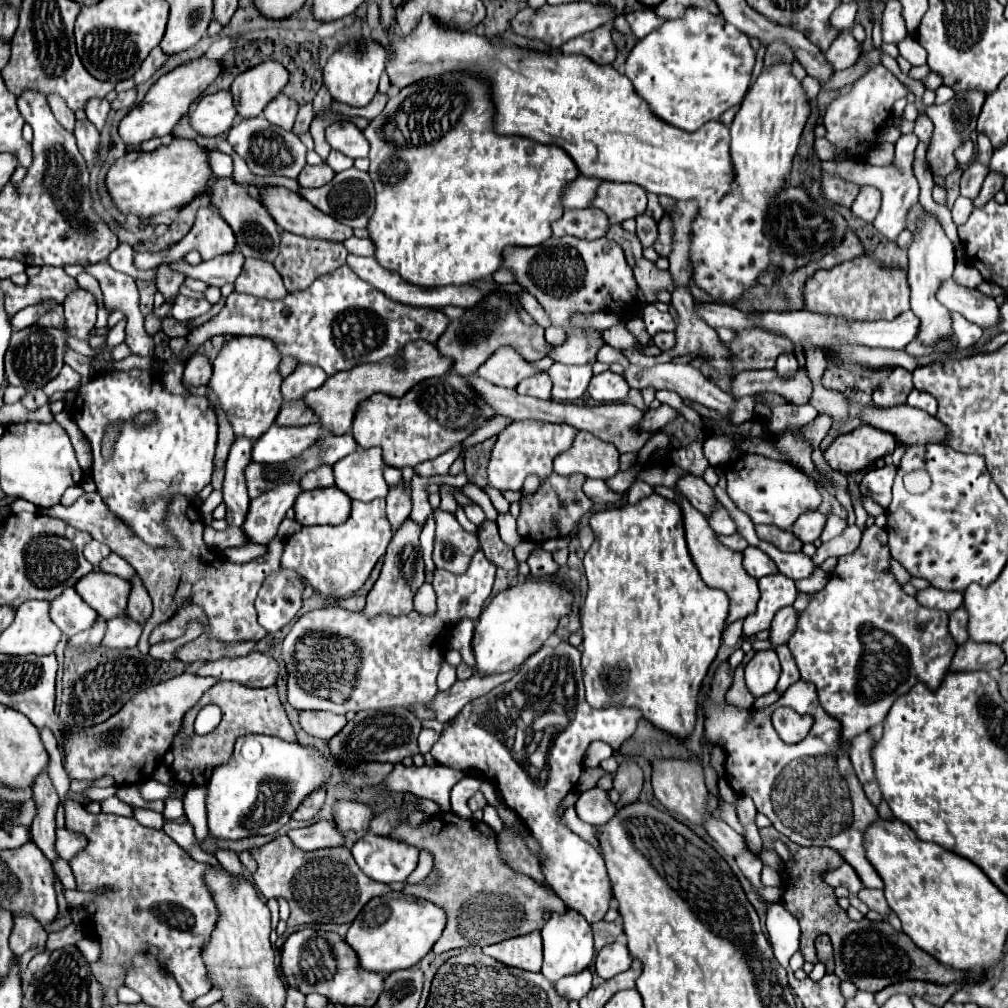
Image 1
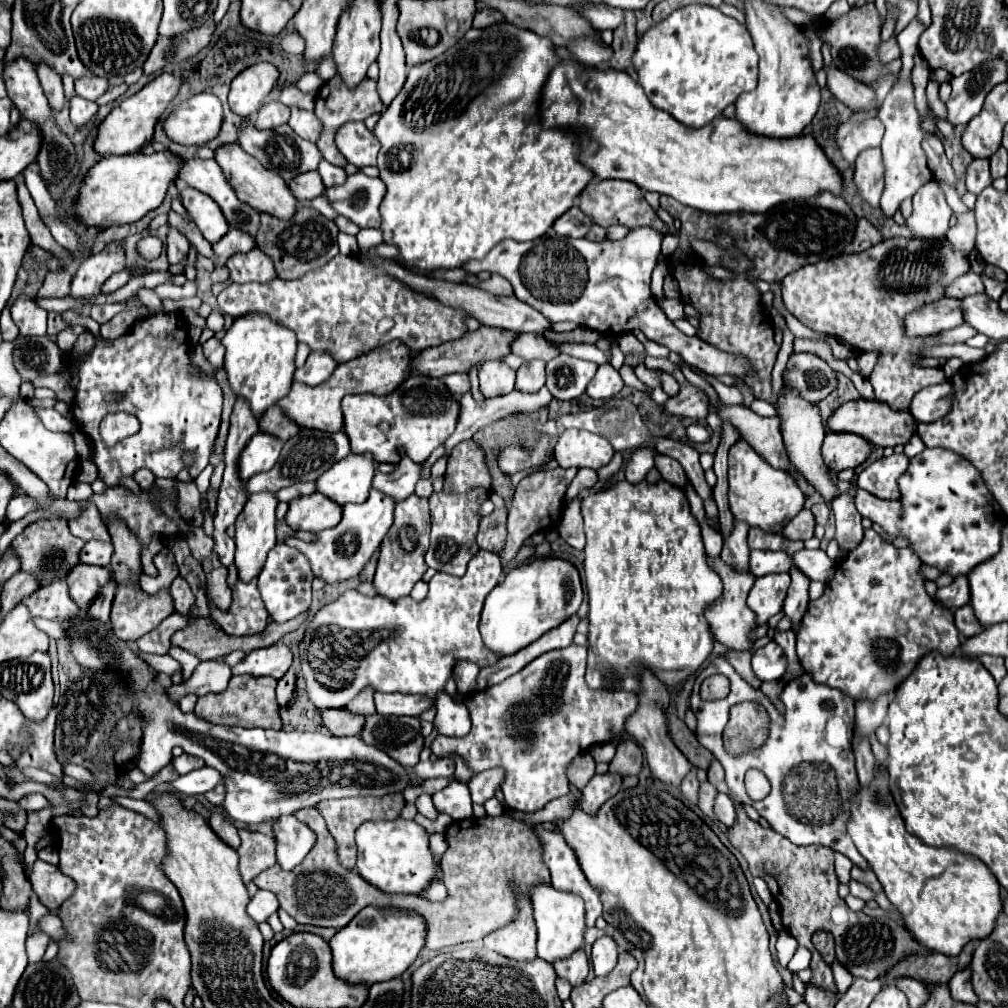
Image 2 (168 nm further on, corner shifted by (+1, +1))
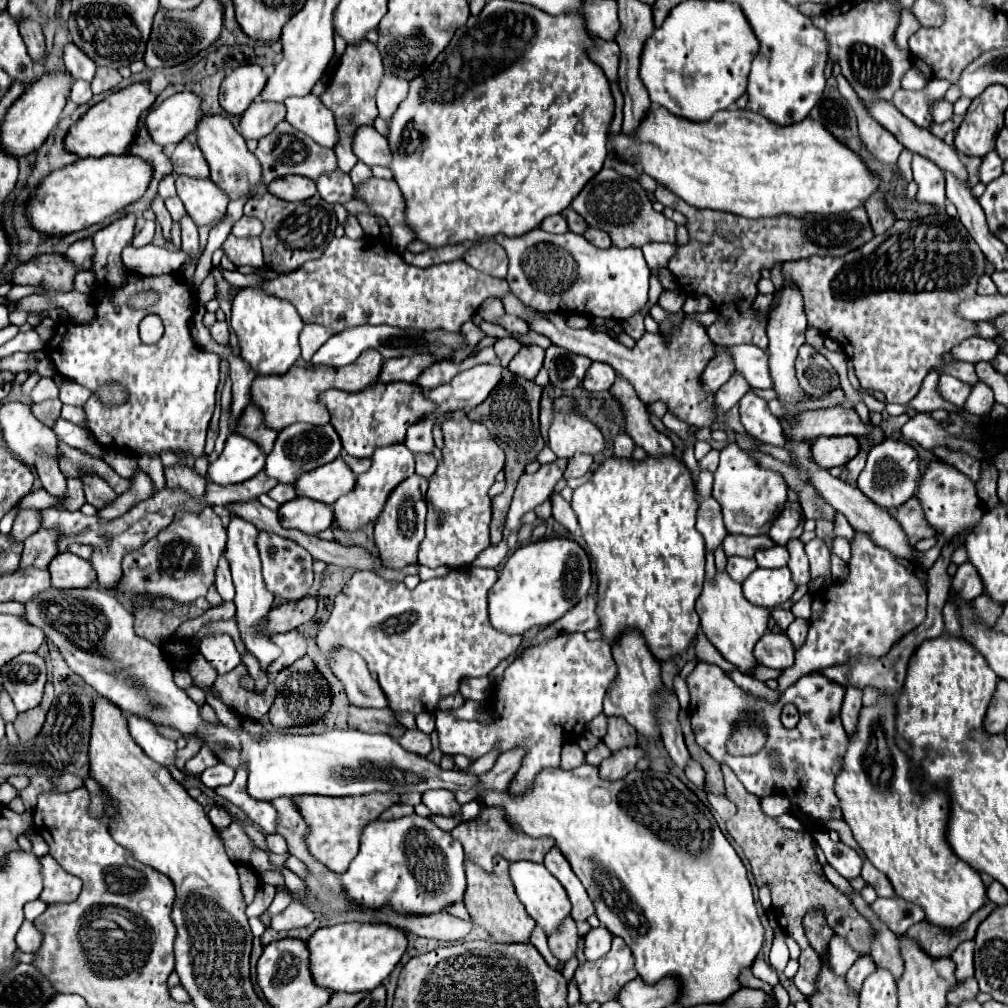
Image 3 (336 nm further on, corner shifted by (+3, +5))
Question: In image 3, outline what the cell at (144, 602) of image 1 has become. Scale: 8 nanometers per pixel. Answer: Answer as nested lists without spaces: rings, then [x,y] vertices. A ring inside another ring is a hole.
[[[88,473],[88,475],[80,475],[80,481],[84,483],[86,501],[92,503],[94,507],[102,509],[102,507],[114,503],[116,493],[114,493],[114,489],[102,477],[98,477],[94,473]]]

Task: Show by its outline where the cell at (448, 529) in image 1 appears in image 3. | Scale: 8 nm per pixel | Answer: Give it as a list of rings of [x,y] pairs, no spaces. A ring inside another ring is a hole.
[[[452,411],[442,423],[444,449],[436,473],[430,477],[426,493],[428,517],[426,537],[420,543],[418,563],[426,567],[466,567],[480,551],[490,545],[490,497],[488,489],[494,485],[498,471],[504,467],[504,451],[490,437],[484,423],[470,421],[466,411]]]

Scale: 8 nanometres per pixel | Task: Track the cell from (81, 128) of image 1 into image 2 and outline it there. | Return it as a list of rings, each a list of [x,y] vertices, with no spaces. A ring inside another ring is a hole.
[[[74,97],[70,101],[70,121],[80,129],[84,127],[98,111],[98,105],[94,101],[86,101],[82,97]]]

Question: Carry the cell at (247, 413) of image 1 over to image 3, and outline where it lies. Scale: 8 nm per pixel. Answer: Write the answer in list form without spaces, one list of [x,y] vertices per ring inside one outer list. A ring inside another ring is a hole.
[[[244,287],[232,301],[230,325],[240,341],[240,357],[246,359],[258,375],[286,373],[300,357],[298,335],[304,321],[296,313],[296,307],[284,299],[272,297],[258,287]]]

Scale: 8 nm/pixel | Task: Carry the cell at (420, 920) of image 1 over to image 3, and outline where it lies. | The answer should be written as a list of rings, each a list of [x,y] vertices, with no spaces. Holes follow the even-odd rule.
[[[340,923],[316,929],[306,945],[310,949],[310,973],[320,987],[338,993],[356,993],[376,989],[396,967],[406,951],[406,937],[400,929],[372,923]]]

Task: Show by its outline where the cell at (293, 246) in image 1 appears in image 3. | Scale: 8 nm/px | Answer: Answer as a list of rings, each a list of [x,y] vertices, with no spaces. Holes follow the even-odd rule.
[[[260,189],[244,205],[244,215],[258,217],[264,223],[264,231],[260,235],[262,249],[264,249],[264,263],[276,273],[290,273],[300,265],[304,265],[306,261],[318,259],[338,225],[334,207],[326,203],[320,195],[314,195],[306,201],[288,203],[270,195],[266,189]]]

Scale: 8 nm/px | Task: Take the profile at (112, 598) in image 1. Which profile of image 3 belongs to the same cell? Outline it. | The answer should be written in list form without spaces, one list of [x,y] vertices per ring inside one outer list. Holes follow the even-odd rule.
[[[58,553],[48,565],[52,587],[70,589],[70,587],[88,587],[96,579],[96,571],[90,561],[80,559],[72,553]]]

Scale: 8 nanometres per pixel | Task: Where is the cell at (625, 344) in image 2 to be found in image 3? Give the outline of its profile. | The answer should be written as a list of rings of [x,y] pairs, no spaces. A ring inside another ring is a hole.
[[[720,353],[720,357],[714,357],[702,373],[702,385],[706,391],[716,393],[730,379],[732,373],[732,357],[728,357],[728,353]]]

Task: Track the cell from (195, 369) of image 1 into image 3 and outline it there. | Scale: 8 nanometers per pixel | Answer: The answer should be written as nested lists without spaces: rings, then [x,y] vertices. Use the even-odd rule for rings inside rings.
[[[216,321],[212,327],[210,327],[210,333],[212,333],[212,339],[220,345],[228,345],[228,339],[230,339],[230,329],[228,329],[228,323],[226,321]]]

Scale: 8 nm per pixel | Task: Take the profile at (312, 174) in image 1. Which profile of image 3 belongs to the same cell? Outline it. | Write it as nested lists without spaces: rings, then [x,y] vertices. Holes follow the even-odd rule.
[[[300,175],[280,177],[280,179],[272,181],[270,185],[266,185],[266,189],[274,197],[282,197],[284,201],[304,201],[304,199],[310,199],[312,195],[316,195],[316,183],[312,179],[300,177]]]

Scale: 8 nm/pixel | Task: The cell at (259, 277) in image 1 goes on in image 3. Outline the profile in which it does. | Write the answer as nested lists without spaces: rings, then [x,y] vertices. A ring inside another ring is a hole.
[[[230,233],[222,245],[222,251],[236,267],[240,265],[262,267],[264,265],[260,237],[232,237]]]

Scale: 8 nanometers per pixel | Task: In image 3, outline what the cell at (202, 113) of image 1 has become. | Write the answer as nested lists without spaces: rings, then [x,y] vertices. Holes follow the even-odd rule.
[[[182,91],[150,109],[144,125],[152,141],[166,147],[180,143],[188,133],[192,133],[200,115],[200,99],[192,91]]]

